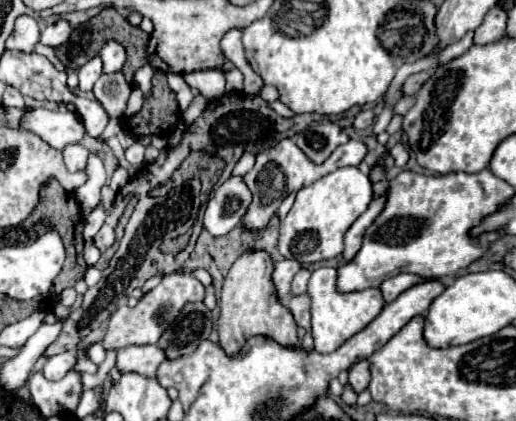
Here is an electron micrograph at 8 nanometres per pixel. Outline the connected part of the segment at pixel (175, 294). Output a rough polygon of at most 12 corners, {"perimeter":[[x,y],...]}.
{"perimeter":[[189,271],[167,273],[133,309],[111,315],[105,349],[157,343],[187,303],[205,299]]}

